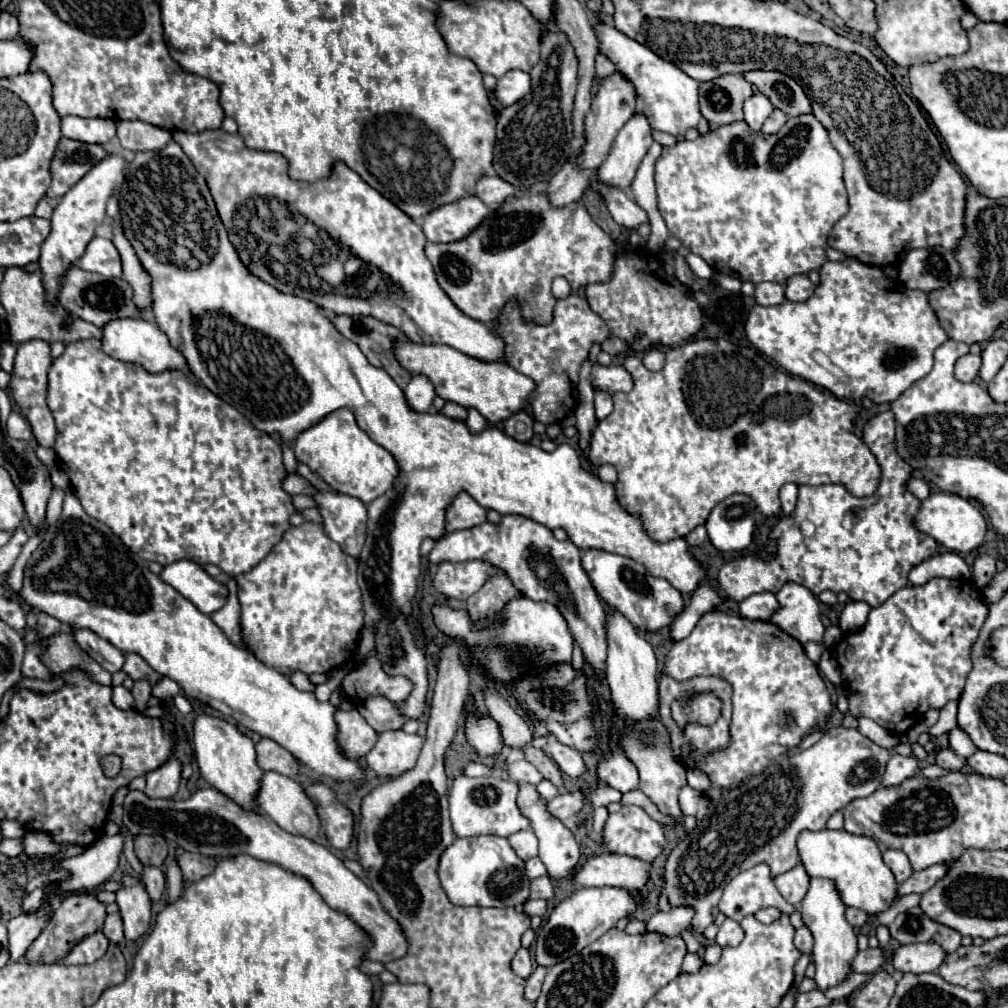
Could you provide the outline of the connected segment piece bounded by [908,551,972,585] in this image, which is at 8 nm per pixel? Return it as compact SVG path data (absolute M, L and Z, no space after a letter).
M942 553L934 555L928 561L922 561L920 565L912 567L908 573L908 581L912 585L924 585L932 577L950 577L950 579L968 579L972 575L970 567L958 553Z

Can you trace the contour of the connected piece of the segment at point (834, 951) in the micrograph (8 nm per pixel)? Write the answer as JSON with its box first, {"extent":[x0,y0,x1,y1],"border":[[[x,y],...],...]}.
{"extent":[800,879,858,991],"border":[[[810,879],[810,889],[808,889],[806,897],[802,899],[800,913],[802,913],[804,925],[814,935],[814,949],[812,949],[812,959],[816,965],[814,981],[816,981],[818,989],[822,989],[822,991],[836,987],[848,979],[848,975],[852,973],[852,961],[858,953],[858,935],[854,933],[852,925],[848,925],[848,921],[844,917],[844,909],[846,909],[846,905],[842,903],[832,881]]]}

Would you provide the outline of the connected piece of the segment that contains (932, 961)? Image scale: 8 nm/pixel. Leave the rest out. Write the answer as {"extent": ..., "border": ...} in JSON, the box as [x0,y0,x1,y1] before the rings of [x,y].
{"extent":[892,941,946,973],"border":[[[934,941],[900,945],[892,955],[894,969],[902,973],[930,973],[936,971],[946,957],[946,951]]]}

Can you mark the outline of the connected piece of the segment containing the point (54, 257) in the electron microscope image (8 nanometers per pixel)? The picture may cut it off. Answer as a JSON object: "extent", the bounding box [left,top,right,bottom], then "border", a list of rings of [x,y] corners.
{"extent":[40,155,124,299],"border":[[[108,155],[98,165],[94,165],[64,197],[60,197],[54,213],[52,213],[52,233],[42,245],[40,255],[40,271],[44,275],[44,287],[50,299],[56,299],[60,283],[58,277],[70,267],[74,259],[78,259],[88,241],[94,237],[96,225],[100,225],[106,219],[106,201],[108,197],[122,185],[124,181],[124,159],[118,155]]]}

